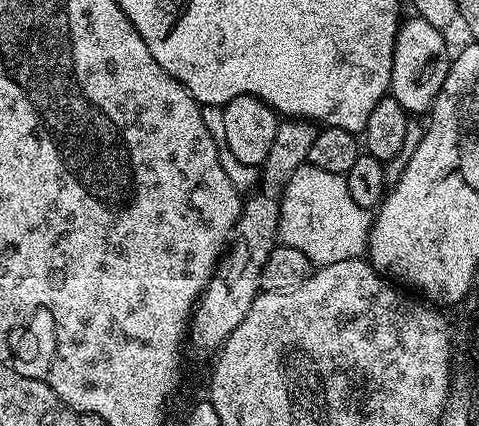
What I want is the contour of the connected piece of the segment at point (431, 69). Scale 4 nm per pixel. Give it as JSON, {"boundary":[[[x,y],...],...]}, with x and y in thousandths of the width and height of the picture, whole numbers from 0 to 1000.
{"boundary":[[[873,38],[848,40],[829,68],[812,209],[818,230],[841,244],[856,270],[885,270],[902,251],[916,207],[925,207],[925,188],[942,143],[942,115],[937,117],[925,82],[929,80],[921,66]]]}

